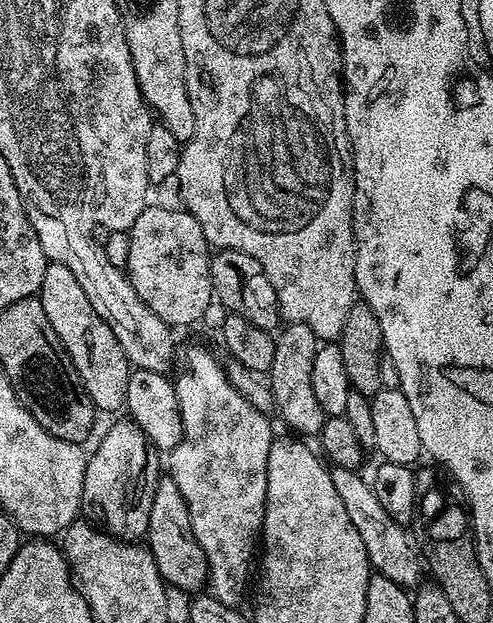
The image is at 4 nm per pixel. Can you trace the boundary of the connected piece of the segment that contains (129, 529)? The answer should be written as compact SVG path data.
M123 422L114 424L87 456L83 506L108 534L140 541L148 534L150 505L154 505L154 489L162 478L162 459L136 423Z

